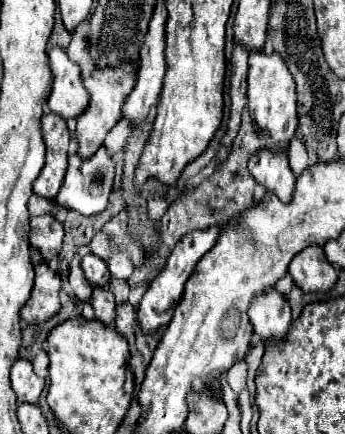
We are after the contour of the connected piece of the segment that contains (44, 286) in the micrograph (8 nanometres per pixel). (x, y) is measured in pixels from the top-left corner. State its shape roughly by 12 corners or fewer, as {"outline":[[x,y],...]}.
{"outline":[[44,261],[34,267],[34,289],[20,311],[42,323],[60,309],[60,275]]}

